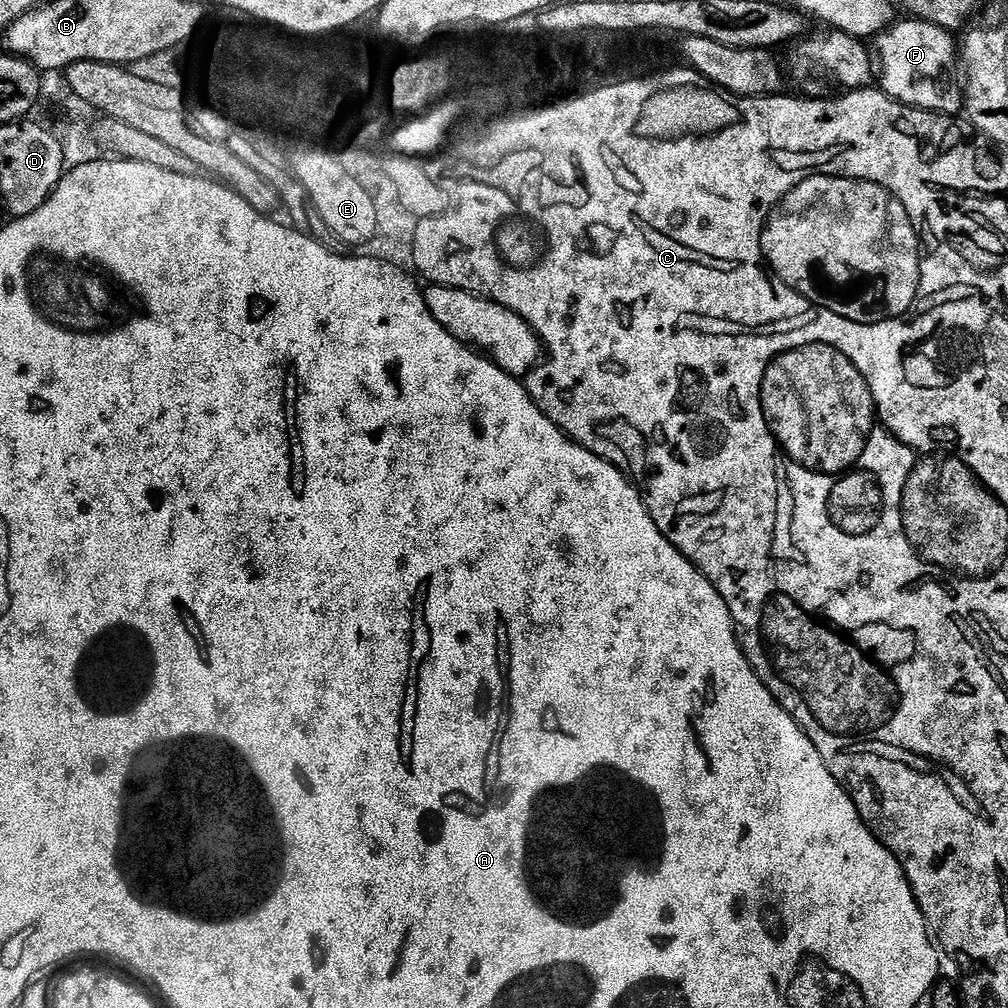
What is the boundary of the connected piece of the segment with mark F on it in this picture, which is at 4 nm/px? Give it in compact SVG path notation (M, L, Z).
M915 18L897 19L874 37L876 64L880 67L879 91L891 100L927 112L956 116L962 108L962 88L956 85L958 40L949 29Z

